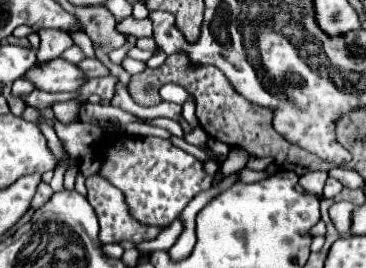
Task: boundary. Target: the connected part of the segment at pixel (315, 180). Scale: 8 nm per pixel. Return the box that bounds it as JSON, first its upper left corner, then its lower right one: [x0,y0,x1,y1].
[299,172,327,196]

